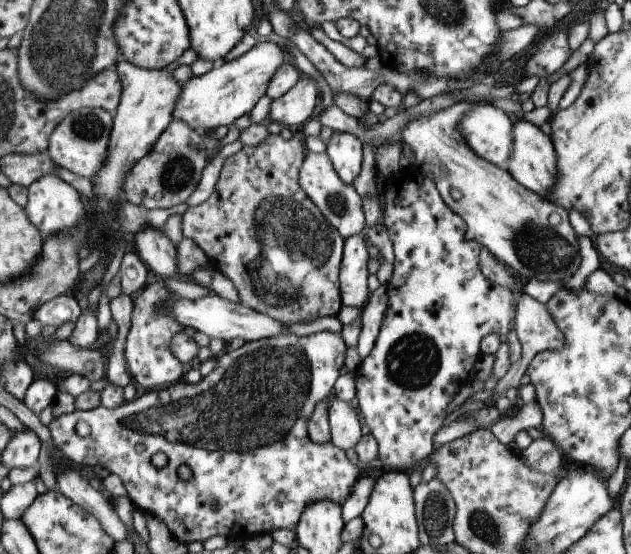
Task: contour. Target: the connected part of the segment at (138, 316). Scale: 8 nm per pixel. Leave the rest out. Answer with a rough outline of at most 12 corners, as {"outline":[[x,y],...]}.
{"outline":[[161,281],[132,298],[124,364],[138,391],[180,382]]}

